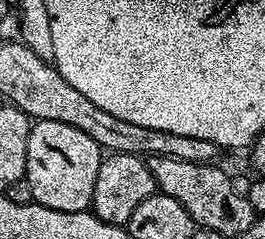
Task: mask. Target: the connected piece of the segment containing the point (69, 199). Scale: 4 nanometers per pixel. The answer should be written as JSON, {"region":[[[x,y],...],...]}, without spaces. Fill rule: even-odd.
{"region":[[[35,120],[30,129],[30,141],[26,145],[24,170],[24,178],[34,193],[34,203],[66,213],[89,210],[101,158],[102,148],[86,133],[82,133],[82,129],[62,125],[62,121]]]}

